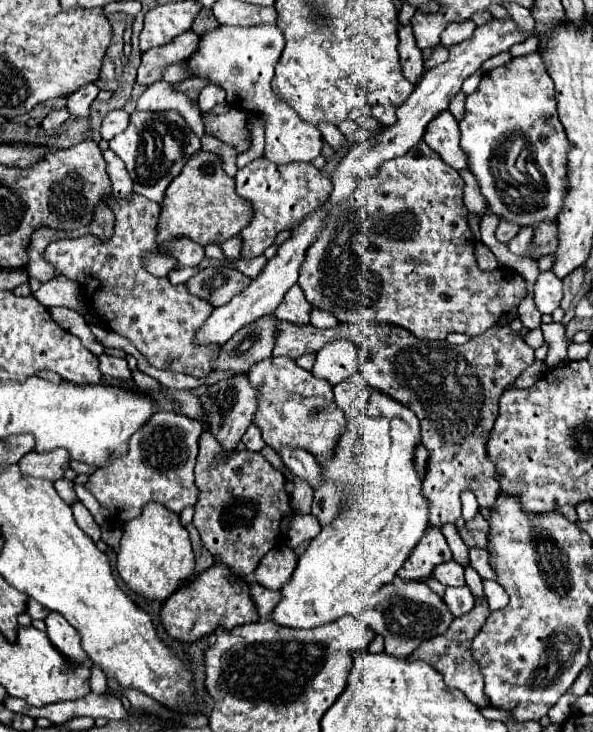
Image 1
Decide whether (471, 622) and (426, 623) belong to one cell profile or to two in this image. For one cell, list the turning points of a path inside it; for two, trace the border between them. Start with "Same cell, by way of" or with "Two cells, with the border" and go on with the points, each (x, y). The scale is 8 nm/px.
Two cells, with the border (408, 658), (424, 641), (447, 633), (448, 627), (455, 618)

